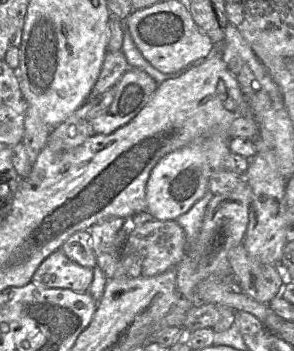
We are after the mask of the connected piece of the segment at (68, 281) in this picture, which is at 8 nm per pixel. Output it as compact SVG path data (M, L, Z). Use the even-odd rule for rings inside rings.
M58 249L37 268L32 280L47 288L71 289L86 292L93 280L93 268L79 265Z

